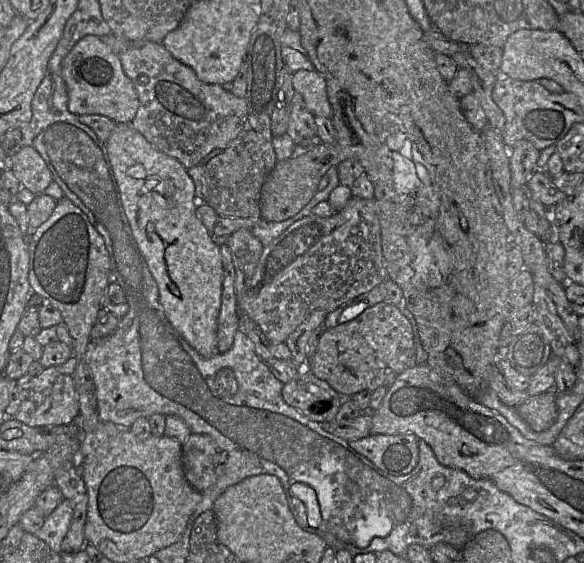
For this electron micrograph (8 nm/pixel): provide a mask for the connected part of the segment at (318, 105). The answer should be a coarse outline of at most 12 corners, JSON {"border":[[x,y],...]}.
{"border":[[296,71],[292,85],[315,117],[332,118],[326,81]]}

